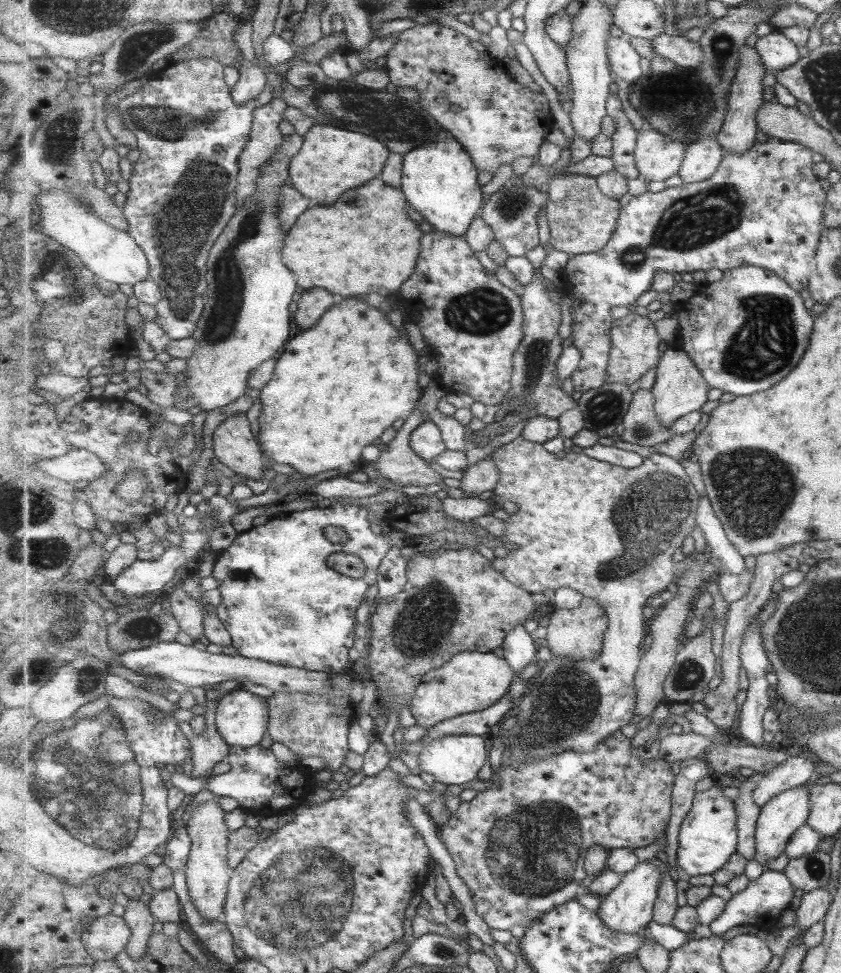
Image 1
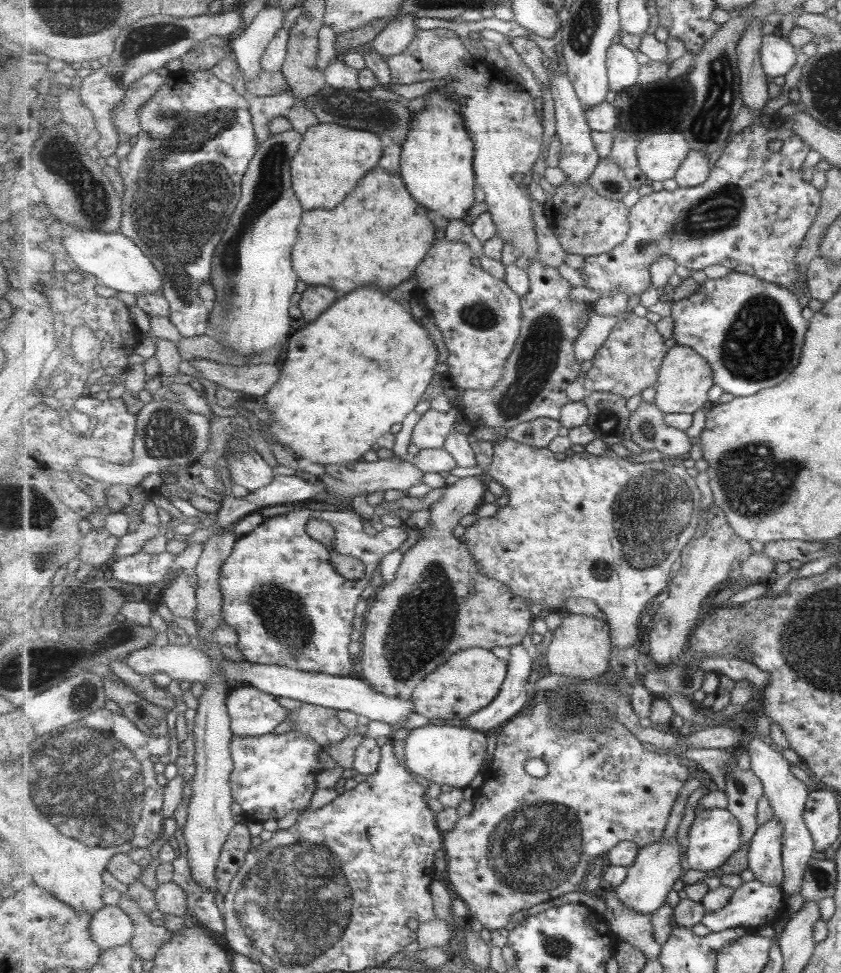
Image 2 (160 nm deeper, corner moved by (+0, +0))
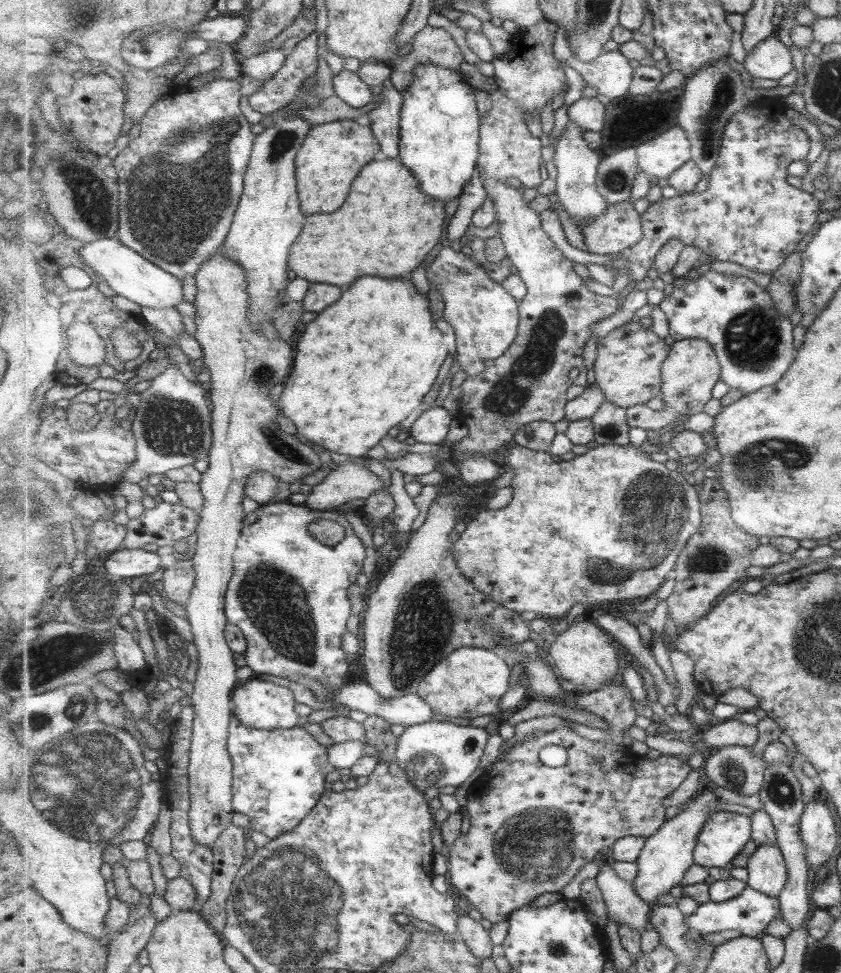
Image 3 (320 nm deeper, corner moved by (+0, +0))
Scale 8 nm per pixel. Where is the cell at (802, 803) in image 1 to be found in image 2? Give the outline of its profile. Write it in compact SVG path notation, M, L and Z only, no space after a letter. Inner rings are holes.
M773 818L771 823L759 827L750 843L748 861L756 880L765 885L780 887L784 883L784 858L781 856L781 821Z

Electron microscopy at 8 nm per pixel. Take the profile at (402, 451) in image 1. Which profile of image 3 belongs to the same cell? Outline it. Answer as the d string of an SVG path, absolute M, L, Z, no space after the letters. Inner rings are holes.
M346 461L337 466L335 470L331 471L321 483L316 484L311 488L311 493L307 496L305 505L313 510L335 510L351 500L357 498L368 499L370 494L373 494L377 489L383 489L383 482L374 474L365 469L363 466Z

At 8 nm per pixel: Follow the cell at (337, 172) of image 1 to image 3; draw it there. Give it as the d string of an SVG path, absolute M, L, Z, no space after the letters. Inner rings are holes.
M337 119L313 126L304 146L298 152L296 162L298 191L305 216L337 212L345 204L361 168L375 160L375 154L380 150L380 140L377 140L366 121Z

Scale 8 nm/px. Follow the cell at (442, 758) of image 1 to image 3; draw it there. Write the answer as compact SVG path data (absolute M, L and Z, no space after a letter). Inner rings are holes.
M429 721L405 728L405 732L398 738L394 757L409 782L421 791L431 787L457 788L480 768L489 740L489 732L485 727L461 726L449 721Z

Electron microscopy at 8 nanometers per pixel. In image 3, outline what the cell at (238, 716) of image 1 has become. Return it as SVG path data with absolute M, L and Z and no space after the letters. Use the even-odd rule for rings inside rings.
M252 677L250 681L234 691L232 700L235 714L241 719L241 722L253 728L265 730L291 729L303 722L303 718L295 712L297 700L295 700L293 690L274 684L272 681Z

